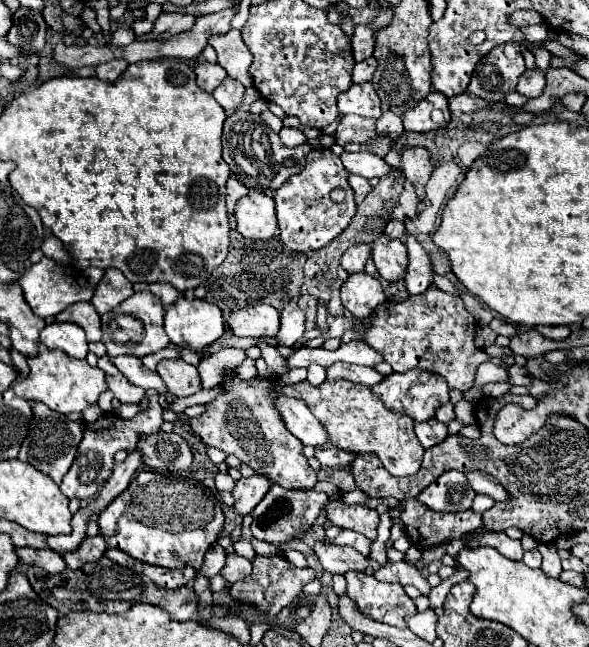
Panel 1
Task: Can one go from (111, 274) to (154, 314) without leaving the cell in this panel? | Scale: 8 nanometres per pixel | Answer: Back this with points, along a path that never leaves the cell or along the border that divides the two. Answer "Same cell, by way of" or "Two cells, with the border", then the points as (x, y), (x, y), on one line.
Two cells, with the border (101, 316), (104, 313), (108, 313), (108, 311), (112, 311), (114, 307), (120, 305), (124, 299), (132, 296), (135, 292)

